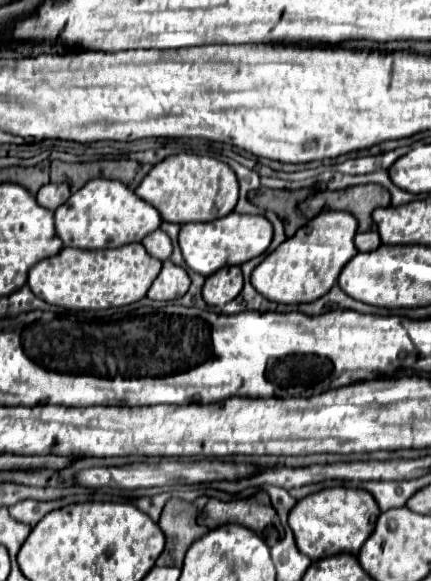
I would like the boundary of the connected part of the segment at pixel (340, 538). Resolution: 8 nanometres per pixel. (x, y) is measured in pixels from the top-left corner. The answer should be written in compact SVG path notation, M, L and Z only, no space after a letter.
M336 486L325 488L299 500L289 512L289 526L295 534L297 548L311 560L321 560L341 552L359 554L361 546L373 532L380 509L373 496L364 489Z

